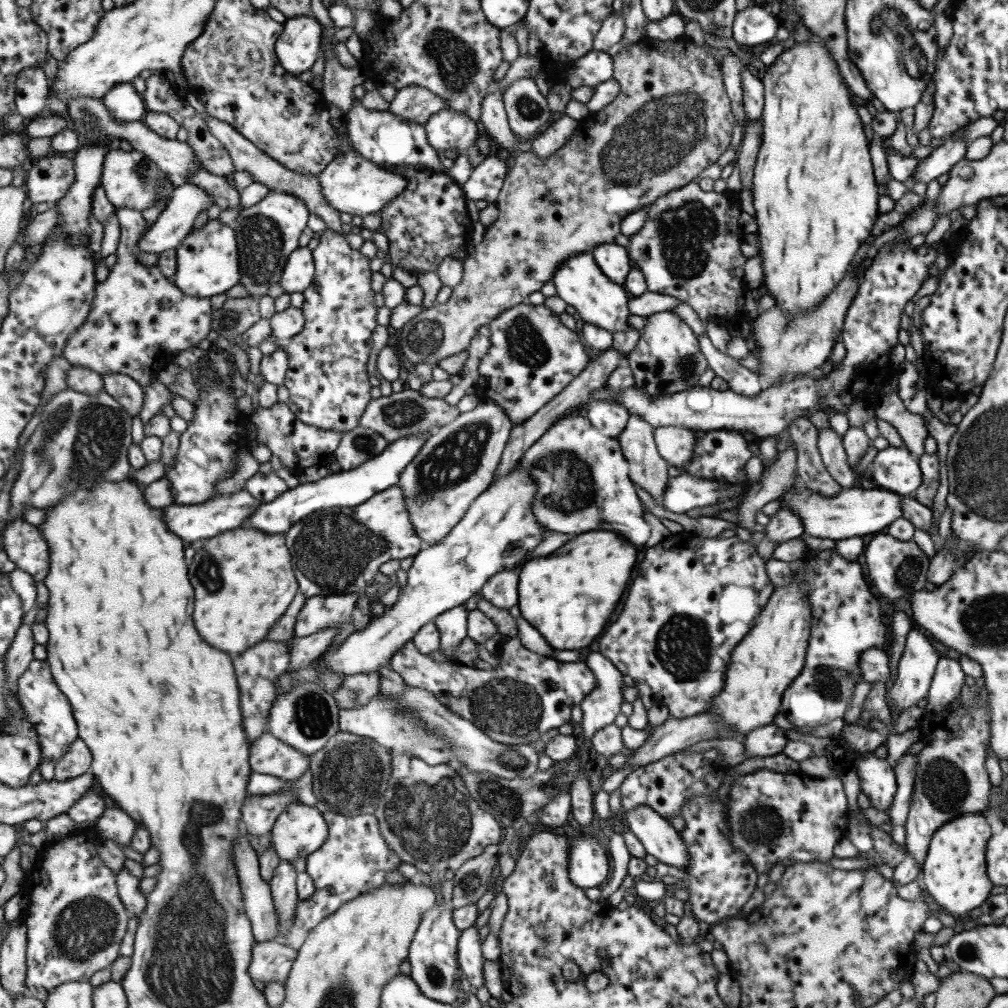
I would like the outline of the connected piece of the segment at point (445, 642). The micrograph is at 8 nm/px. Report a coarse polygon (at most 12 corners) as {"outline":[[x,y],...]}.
{"outline":[[464,603],[431,622],[439,653],[451,655],[466,636]]}

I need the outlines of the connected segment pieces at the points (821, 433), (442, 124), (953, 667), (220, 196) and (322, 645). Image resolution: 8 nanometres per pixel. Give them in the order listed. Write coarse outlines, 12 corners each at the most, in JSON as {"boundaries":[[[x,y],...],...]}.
{"boundaries":[[[818,430],[817,448],[827,472],[843,489],[855,475],[839,438]],[[447,108],[424,129],[429,146],[464,152],[479,137],[474,120]],[[939,658],[927,691],[927,713],[941,712],[965,684],[959,662]],[[203,166],[186,181],[207,190],[220,210],[236,208],[241,191]],[[339,628],[297,637],[291,644],[293,673],[326,653]]]}

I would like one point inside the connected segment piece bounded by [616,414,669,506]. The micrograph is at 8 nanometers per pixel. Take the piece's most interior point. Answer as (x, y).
(647, 469)

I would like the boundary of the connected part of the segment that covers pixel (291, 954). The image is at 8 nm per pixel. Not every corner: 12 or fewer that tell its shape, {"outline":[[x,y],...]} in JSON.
{"outline":[[257,941],[250,968],[264,984],[286,982],[298,950]]}

